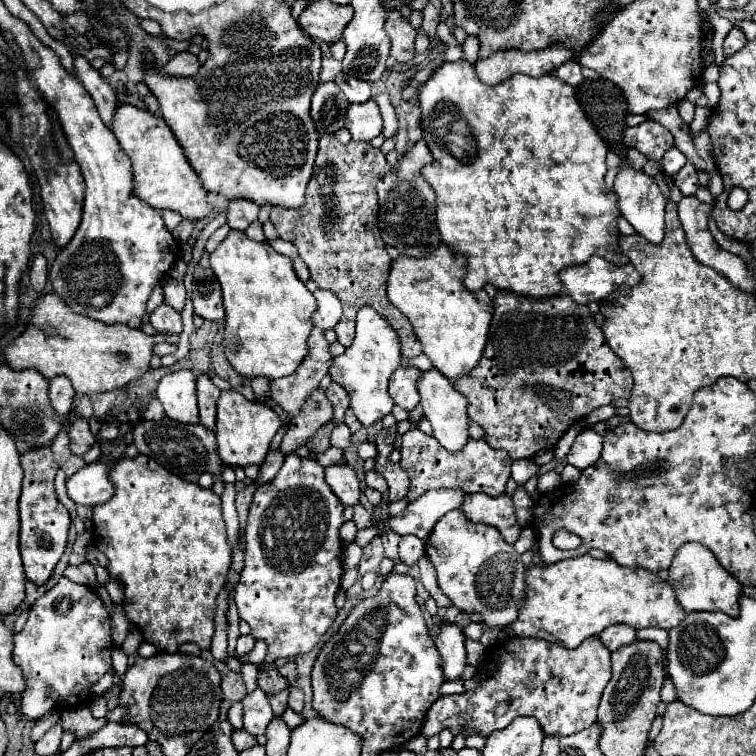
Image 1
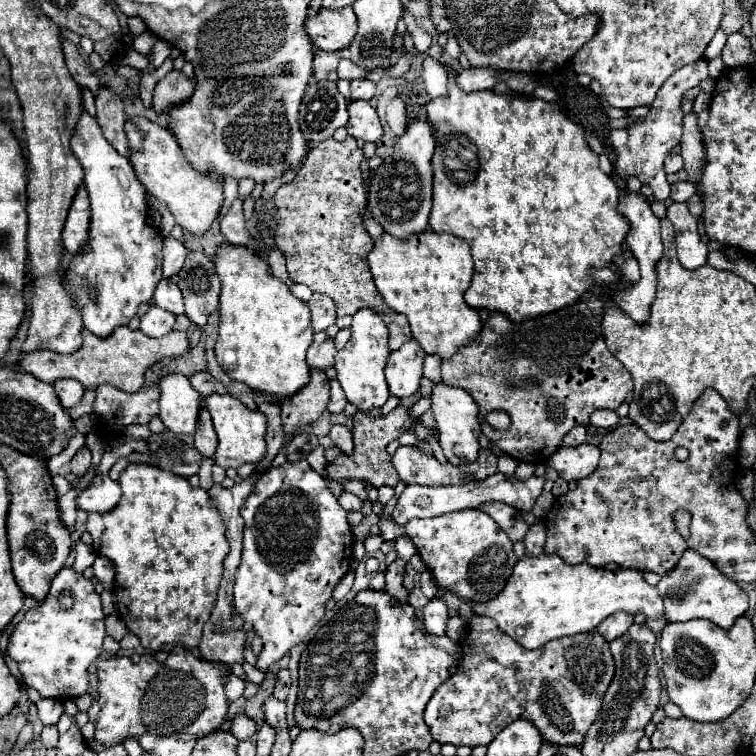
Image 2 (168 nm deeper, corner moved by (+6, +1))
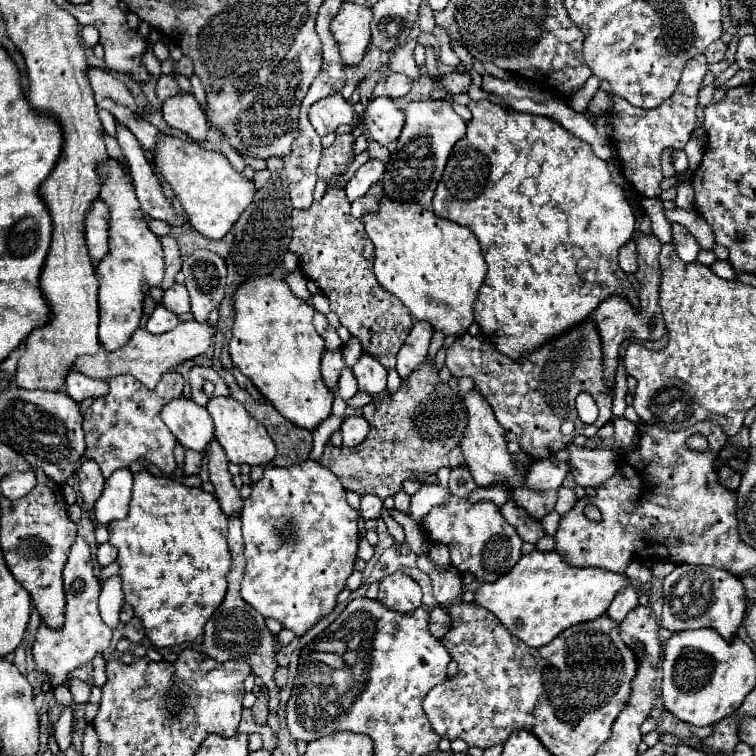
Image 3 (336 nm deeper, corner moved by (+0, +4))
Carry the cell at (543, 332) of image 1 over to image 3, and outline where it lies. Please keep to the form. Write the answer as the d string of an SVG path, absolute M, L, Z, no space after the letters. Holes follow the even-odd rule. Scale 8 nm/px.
M591 319L519 361L501 355L483 335L471 337L465 333L447 349L447 367L451 375L471 377L475 381L477 391L489 401L497 421L505 427L507 441L517 441L533 459L553 457L565 449L575 435L593 437L611 419L613 397L603 383L601 339ZM583 391L589 393L599 407L599 417L593 425L583 425L577 417L575 397ZM565 421L575 425L573 433L561 433Z

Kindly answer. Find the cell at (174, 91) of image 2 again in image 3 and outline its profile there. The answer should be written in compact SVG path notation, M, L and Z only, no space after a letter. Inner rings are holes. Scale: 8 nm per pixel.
M179 93L163 103L163 117L169 127L175 127L183 131L189 139L197 143L207 141L209 133L209 123L205 113L201 111L197 99L191 93Z

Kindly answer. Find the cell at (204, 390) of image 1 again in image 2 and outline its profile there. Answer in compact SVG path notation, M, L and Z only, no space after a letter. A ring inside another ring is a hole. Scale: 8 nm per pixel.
M201 398L201 410L199 410L199 420L197 420L197 430L195 430L195 446L205 458L213 458L215 446L217 446L217 434L213 430L213 422L207 412L205 398Z

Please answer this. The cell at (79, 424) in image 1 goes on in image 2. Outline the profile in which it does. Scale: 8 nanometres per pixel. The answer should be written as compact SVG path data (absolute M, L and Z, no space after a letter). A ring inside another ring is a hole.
M83 446L71 458L71 472L77 474L77 476L81 476L81 474L85 474L89 470L89 466L91 466L91 450L87 446Z

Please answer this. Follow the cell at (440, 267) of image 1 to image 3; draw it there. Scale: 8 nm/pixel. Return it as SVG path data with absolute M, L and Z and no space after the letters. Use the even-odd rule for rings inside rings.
M381 197L377 211L363 213L361 221L375 245L375 277L379 285L401 299L413 319L427 319L435 331L463 335L473 323L473 303L487 275L477 237L453 221L437 217L417 203L397 203Z

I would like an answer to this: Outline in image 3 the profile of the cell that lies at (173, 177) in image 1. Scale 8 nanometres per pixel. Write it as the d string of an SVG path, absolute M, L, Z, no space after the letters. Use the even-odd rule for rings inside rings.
M163 135L157 143L155 161L161 169L163 181L167 181L173 193L179 197L193 229L209 239L223 239L257 193L255 183L243 173L235 171L221 151L207 151L193 141Z

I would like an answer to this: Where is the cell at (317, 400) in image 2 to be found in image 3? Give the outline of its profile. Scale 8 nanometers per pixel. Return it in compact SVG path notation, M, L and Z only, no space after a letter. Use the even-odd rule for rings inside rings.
M341 349L325 351L323 353L321 369L323 369L323 379L325 379L325 385L327 387L331 387L331 389L337 387L337 381L339 381L339 375L341 375L341 369L343 367L345 367L345 361L343 361Z

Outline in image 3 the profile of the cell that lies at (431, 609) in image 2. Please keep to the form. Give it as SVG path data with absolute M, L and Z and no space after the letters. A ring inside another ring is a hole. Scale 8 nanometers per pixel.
M425 553L425 555L417 555L417 567L429 575L433 585L433 597L437 603L449 603L461 595L463 573L455 565L449 565L447 569L439 569L433 565L429 553Z

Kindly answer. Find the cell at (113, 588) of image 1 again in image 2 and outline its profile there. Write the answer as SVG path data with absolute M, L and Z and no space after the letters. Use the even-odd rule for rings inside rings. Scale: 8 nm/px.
M97 556L95 564L93 564L93 570L95 570L95 578L103 584L103 588L105 588L105 590L111 590L111 588L113 588L113 582L115 582L113 562L111 562L109 558Z

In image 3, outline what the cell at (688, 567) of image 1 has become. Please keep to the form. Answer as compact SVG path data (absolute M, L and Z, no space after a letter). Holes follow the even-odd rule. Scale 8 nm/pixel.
M677 565L663 579L663 615L661 627L679 633L689 629L715 629L725 641L737 637L737 629L743 623L747 609L747 593L743 583L729 571L705 565Z

